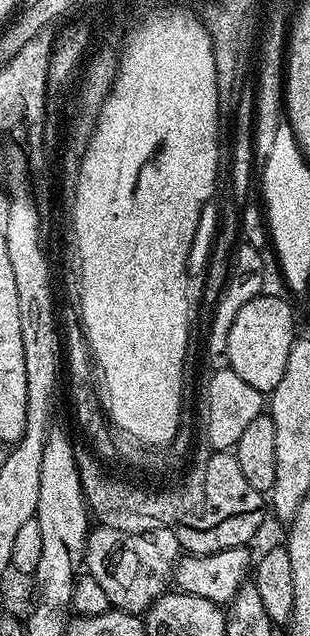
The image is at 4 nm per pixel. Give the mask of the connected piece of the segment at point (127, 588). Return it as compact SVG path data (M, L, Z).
M101 518L94 519L92 532L113 532L109 536L109 568L105 568L105 584L103 590L107 594L110 605L120 612L143 614L166 591L171 577L174 575L174 565L182 551L176 531L167 526L148 529L128 529L120 525L111 525Z

